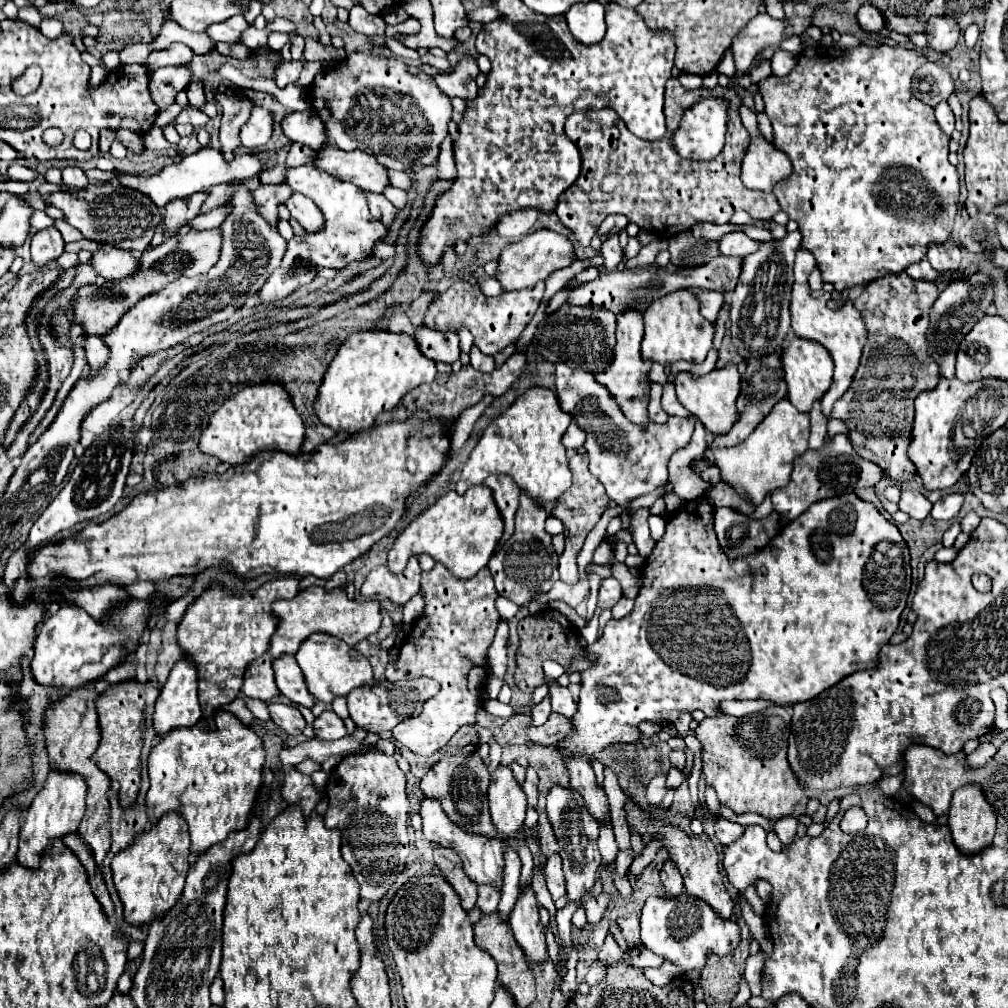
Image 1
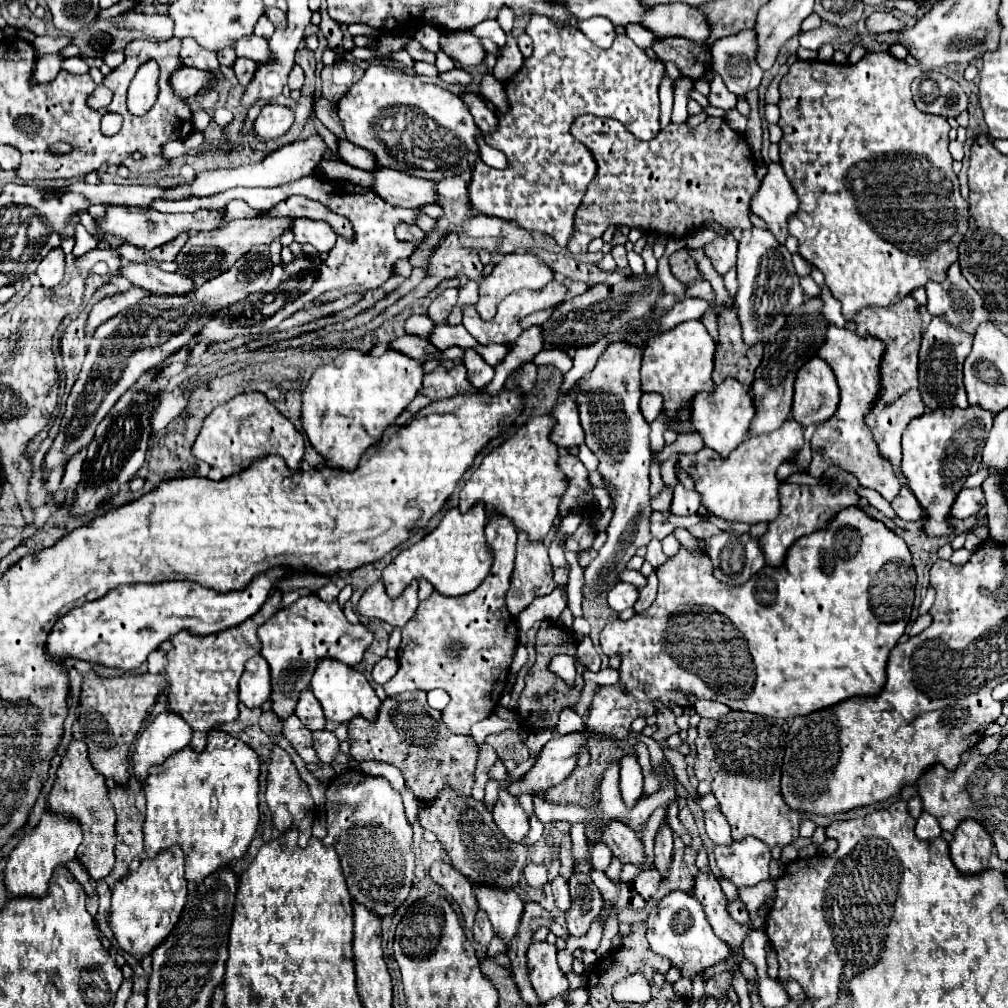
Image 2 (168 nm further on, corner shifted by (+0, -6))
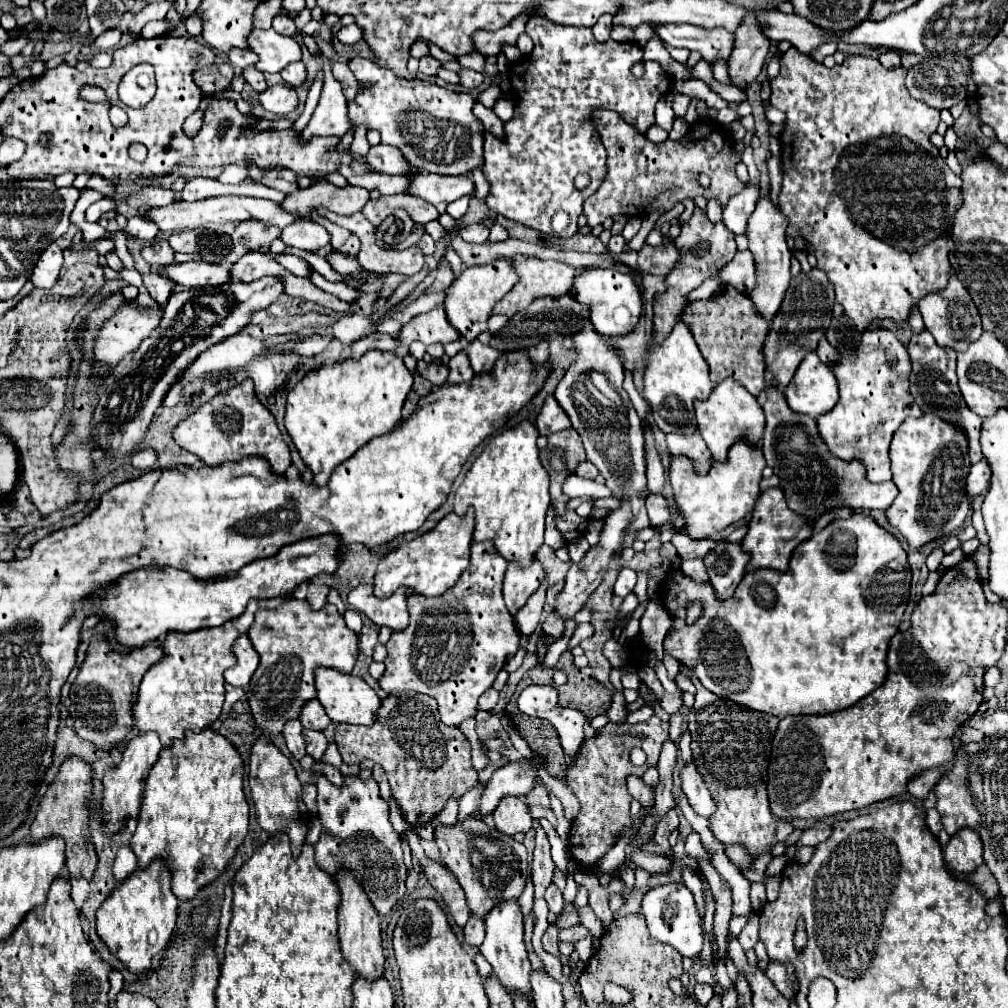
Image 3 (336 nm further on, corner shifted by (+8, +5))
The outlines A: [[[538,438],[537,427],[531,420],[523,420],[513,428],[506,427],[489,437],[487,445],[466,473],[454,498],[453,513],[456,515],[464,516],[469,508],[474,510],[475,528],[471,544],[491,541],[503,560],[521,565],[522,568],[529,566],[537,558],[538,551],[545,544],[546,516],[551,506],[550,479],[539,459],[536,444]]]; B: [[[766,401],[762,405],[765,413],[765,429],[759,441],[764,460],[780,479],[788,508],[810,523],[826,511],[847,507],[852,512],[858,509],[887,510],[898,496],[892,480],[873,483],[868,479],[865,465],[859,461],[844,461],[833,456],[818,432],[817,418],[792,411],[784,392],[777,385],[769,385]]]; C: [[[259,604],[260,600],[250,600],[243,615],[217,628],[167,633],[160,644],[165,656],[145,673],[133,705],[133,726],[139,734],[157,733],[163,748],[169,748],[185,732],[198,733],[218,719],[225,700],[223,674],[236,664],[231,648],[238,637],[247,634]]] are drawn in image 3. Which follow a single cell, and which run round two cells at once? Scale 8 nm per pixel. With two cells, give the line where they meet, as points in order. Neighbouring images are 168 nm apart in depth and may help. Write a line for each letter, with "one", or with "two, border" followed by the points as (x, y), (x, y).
A: one
B: one
C: one

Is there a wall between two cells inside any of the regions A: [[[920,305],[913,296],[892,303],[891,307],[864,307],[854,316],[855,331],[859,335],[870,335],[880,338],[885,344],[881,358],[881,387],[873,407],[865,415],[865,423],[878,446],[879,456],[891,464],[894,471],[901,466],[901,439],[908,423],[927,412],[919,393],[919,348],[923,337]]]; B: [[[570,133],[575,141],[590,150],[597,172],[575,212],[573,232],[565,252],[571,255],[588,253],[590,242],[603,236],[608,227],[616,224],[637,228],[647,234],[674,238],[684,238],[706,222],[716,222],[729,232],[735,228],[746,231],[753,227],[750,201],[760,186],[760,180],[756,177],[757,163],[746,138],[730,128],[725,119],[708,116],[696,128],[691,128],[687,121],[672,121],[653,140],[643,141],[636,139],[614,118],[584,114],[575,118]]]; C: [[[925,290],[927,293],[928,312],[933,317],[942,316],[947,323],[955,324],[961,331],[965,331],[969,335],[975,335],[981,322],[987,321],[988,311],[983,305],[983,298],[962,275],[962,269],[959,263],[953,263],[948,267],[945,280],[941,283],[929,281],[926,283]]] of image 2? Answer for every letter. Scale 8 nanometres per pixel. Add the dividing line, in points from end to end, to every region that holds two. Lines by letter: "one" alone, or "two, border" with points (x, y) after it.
A: one
B: one
C: one

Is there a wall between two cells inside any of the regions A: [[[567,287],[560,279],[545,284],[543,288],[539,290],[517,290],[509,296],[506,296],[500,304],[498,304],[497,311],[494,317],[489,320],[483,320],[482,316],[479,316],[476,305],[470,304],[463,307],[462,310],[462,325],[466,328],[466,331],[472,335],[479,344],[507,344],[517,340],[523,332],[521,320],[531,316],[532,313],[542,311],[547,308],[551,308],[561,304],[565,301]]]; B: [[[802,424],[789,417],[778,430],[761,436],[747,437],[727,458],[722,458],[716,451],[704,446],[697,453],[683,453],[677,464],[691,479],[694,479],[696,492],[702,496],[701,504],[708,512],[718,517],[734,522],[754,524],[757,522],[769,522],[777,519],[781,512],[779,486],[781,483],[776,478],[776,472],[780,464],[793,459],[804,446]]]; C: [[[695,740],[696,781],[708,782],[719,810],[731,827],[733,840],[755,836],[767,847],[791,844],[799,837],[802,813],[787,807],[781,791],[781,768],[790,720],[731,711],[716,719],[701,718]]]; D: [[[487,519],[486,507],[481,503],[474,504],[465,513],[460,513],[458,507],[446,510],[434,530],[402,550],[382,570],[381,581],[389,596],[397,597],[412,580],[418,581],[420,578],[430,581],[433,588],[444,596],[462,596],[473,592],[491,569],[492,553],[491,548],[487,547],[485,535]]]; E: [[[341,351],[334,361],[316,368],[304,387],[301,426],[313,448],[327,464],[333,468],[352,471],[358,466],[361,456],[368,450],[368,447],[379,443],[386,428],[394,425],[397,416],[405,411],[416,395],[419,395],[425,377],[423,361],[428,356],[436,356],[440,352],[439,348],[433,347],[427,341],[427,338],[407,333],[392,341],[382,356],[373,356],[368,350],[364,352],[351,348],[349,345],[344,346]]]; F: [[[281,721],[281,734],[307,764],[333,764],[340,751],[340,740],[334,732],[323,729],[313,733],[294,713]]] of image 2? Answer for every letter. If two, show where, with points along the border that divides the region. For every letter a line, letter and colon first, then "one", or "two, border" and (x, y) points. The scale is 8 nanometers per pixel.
A: one
B: one
C: one
D: one
E: two, border (388, 347), (397, 349), (405, 355), (410, 355), (422, 361)
F: two, border (313, 733), (311, 735), (312, 747), (321, 761)

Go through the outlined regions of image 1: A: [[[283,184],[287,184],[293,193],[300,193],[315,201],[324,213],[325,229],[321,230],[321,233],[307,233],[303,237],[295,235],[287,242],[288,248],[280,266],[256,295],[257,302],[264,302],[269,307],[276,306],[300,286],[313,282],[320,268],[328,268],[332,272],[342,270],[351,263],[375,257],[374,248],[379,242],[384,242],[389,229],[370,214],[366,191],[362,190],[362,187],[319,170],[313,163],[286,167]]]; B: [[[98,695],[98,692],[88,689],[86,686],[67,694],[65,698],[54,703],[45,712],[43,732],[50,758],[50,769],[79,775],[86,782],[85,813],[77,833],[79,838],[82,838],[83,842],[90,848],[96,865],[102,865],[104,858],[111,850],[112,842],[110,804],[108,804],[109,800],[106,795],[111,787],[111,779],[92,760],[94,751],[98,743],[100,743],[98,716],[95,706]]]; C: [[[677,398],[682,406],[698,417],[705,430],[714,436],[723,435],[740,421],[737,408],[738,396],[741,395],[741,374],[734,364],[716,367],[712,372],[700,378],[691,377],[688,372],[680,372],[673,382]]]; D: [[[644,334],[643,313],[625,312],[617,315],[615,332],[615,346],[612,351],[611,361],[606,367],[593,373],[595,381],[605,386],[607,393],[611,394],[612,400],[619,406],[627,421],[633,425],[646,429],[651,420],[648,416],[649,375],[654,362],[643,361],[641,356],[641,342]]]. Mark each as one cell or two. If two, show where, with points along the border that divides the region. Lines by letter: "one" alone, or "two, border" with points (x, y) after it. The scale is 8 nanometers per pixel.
A: one
B: one
C: one
D: one

